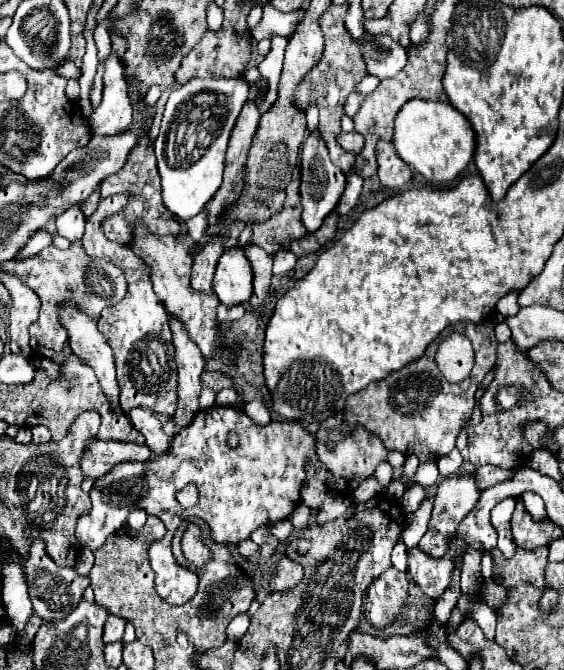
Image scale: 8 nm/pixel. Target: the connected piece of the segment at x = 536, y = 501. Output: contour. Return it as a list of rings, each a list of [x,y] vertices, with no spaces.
[[[525,492],[525,494],[521,496],[521,500],[523,500],[523,504],[525,504],[527,512],[533,516],[533,520],[541,520],[541,518],[545,518],[545,516],[547,516],[547,514],[545,514],[543,498],[541,498],[541,496],[537,496],[535,492]]]

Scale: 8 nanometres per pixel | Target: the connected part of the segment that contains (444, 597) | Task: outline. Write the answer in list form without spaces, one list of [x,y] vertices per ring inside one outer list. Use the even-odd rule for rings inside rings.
[[[453,580],[451,582],[451,586],[439,596],[439,600],[437,600],[437,604],[435,604],[435,612],[437,612],[437,620],[439,622],[447,622],[447,618],[449,618],[449,612],[453,610],[453,606],[457,604],[457,600],[459,600],[459,580]]]

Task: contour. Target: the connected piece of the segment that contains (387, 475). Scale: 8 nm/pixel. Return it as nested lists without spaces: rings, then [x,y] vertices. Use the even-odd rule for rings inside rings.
[[[387,462],[379,464],[377,470],[373,472],[373,478],[375,478],[381,486],[387,486],[387,484],[391,482],[391,476],[393,476],[393,468],[391,468],[391,464],[387,464]]]

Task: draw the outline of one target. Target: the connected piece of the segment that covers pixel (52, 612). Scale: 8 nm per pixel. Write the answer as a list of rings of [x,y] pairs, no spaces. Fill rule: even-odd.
[[[31,540],[29,554],[21,556],[21,562],[23,562],[23,572],[29,584],[33,610],[41,620],[57,622],[65,618],[73,608],[77,608],[85,588],[89,586],[89,578],[81,578],[73,568],[61,568],[53,560],[49,560],[49,554],[45,552],[45,540]]]

